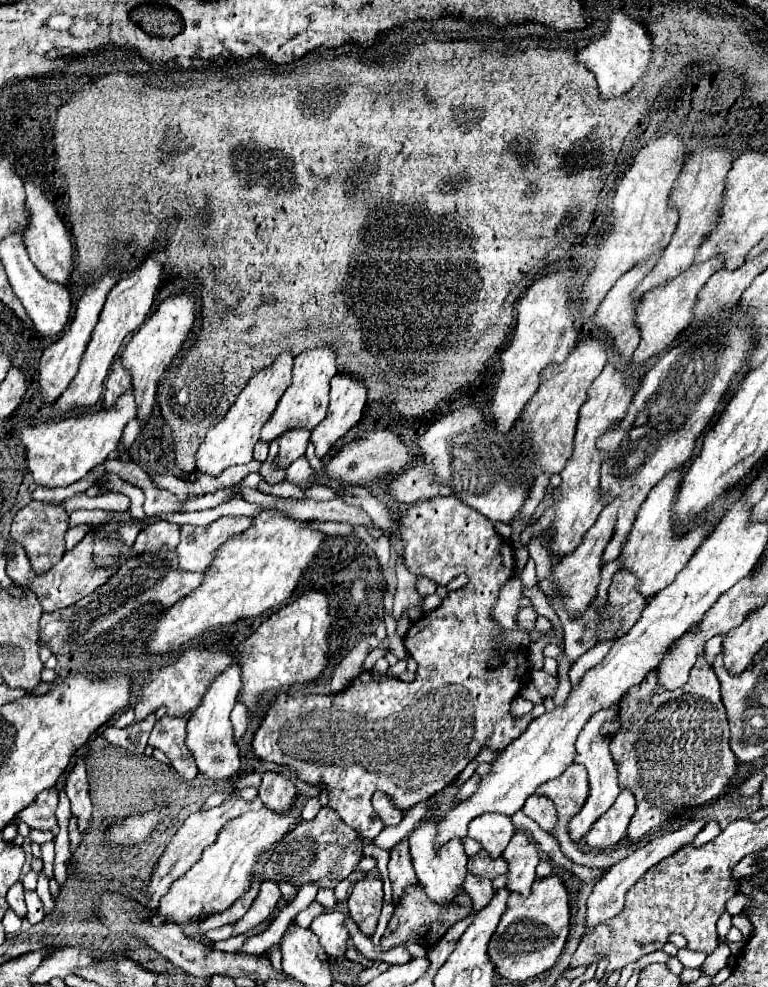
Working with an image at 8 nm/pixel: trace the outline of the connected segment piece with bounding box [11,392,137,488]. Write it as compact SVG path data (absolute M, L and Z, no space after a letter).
M127 392L119 398L115 408L93 410L85 414L61 416L61 420L47 420L45 424L35 424L33 420L19 418L17 426L11 430L27 446L27 464L33 474L35 484L45 488L69 486L81 480L97 464L101 464L119 444L123 428L129 420L137 416L137 406L133 392Z

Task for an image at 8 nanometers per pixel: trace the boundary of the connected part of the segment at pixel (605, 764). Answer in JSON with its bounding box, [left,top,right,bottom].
[569,708,619,842]

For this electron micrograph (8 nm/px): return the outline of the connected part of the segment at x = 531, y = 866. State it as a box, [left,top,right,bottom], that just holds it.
[501,832,539,896]

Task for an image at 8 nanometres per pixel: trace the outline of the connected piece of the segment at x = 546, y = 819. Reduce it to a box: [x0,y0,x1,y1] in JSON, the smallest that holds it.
[523,794,557,832]

